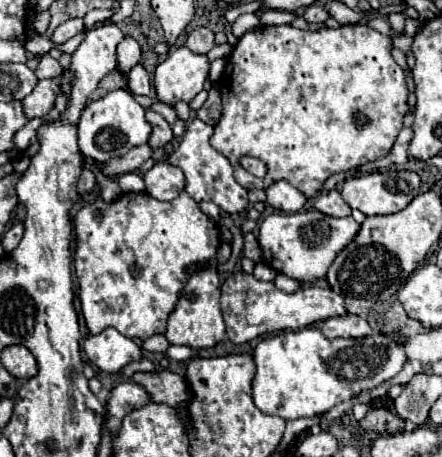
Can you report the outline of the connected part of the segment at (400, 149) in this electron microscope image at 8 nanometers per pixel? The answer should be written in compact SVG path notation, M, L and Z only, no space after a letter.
M403 128L391 148L391 152L383 158L383 160L376 160L374 162L367 163L359 167L359 170L366 173L372 173L375 171L383 170L391 166L391 164L405 164L407 162L407 148L409 148L409 142L413 138L413 130L411 128Z

